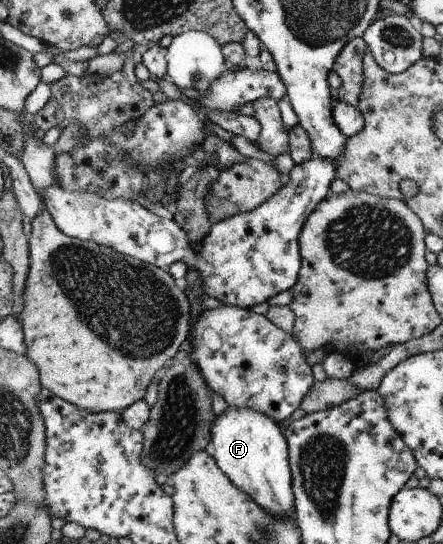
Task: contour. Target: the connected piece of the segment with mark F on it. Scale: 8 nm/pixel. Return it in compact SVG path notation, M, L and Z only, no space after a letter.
M227 408L212 425L211 454L216 458L221 471L241 491L250 495L266 512L277 518L295 518L296 498L292 490L292 470L288 460L288 443L285 443L285 435L281 429L273 423L271 417L253 408Z

